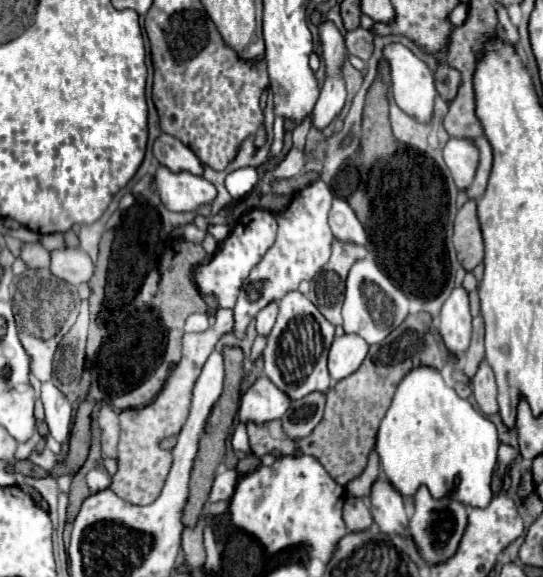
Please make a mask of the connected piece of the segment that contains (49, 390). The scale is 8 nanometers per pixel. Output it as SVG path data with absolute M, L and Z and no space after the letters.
M42 384L42 404L46 410L46 424L50 428L50 436L56 442L68 440L70 426L72 426L72 404L70 400L52 384Z

